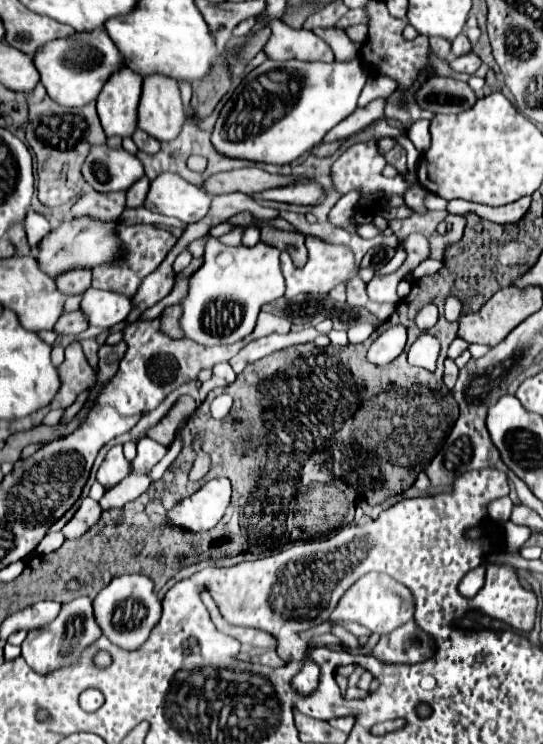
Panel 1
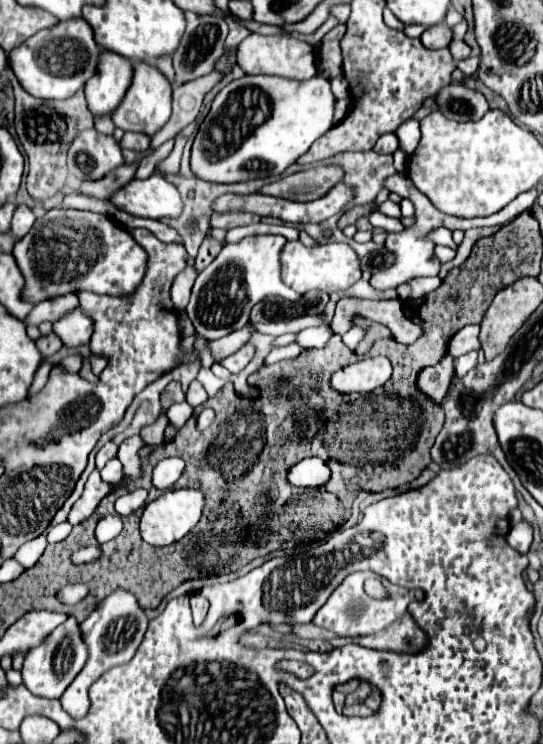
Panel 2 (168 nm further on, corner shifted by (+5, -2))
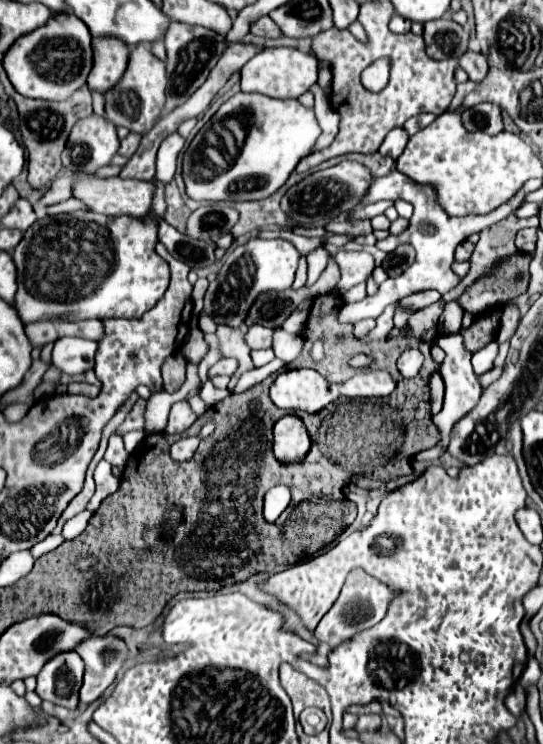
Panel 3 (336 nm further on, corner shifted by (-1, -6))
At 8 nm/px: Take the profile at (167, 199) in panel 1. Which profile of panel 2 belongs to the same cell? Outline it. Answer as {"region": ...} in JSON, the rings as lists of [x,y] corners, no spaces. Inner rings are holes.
{"region":[[[160,173],[150,175],[142,181],[132,181],[116,197],[112,203],[136,217],[150,217],[150,219],[176,219],[184,211],[184,201],[176,185],[166,181]]]}

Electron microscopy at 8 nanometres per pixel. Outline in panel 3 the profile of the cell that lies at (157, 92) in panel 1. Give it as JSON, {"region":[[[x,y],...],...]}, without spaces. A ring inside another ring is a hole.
{"region":[[[146,43],[134,45],[130,49],[128,67],[122,75],[122,79],[104,93],[104,117],[112,121],[116,127],[126,127],[132,133],[144,133],[150,129],[156,121],[156,117],[162,113],[164,107],[164,87],[166,87],[166,69],[164,61],[152,55]]]}

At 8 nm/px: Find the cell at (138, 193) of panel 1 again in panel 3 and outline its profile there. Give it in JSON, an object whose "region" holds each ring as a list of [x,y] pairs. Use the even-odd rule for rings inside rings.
{"region":[[[174,131],[172,135],[168,135],[160,149],[158,149],[158,159],[156,159],[156,179],[164,181],[164,183],[170,183],[172,177],[174,177],[174,171],[176,171],[176,161],[178,161],[178,153],[182,151],[184,147],[184,137]]]}

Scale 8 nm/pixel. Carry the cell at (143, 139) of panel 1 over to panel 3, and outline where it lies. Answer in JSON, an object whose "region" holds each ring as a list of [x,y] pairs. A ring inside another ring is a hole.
{"region":[[[128,133],[128,137],[124,137],[124,139],[120,141],[118,153],[124,155],[124,157],[132,157],[134,151],[138,149],[138,145],[140,145],[140,139],[142,139],[142,137],[140,137],[138,133]]]}

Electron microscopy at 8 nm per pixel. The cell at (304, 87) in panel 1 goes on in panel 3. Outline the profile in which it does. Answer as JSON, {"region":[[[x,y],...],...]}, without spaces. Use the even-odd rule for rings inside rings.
{"region":[[[236,93],[220,105],[214,117],[196,133],[182,157],[182,179],[186,195],[194,201],[260,201],[276,193],[298,161],[306,157],[320,135],[318,121],[312,109],[306,109],[298,99],[272,99],[260,93]]]}

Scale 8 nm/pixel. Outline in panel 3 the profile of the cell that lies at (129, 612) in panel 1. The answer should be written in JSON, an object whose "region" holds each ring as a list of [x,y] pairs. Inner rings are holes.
{"region":[[[90,637],[78,645],[76,653],[86,665],[80,703],[88,705],[114,683],[118,669],[126,661],[126,645],[116,637]]]}

